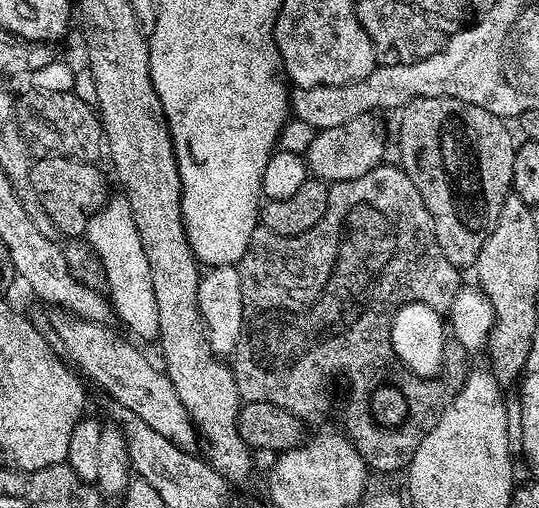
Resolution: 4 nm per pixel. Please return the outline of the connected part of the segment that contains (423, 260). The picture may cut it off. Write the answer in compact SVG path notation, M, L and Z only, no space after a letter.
M389 165L376 166L363 176L355 176L355 180L332 183L329 186L329 203L323 220L319 220L315 228L299 236L279 236L260 224L255 232L251 232L247 252L243 252L239 263L243 288L243 332L237 345L237 353L231 358L235 384L239 388L242 403L270 402L279 404L279 408L287 408L287 412L306 420L321 417L333 404L333 394L328 386L341 378L337 373L337 330L345 330L345 326L349 326L349 310L373 310L373 306L369 306L369 298L377 298L377 290L373 290L373 286L393 286L393 290L397 290L393 298L408 298L410 302L425 303L442 314L453 306L453 298L463 286L460 276L462 273L451 264L451 260L447 260L447 256L443 256L443 248L439 248L439 240L435 236L433 217L431 212L427 212L427 204L423 204L423 196L419 196L419 188L411 184L411 176L407 176L400 165Z

